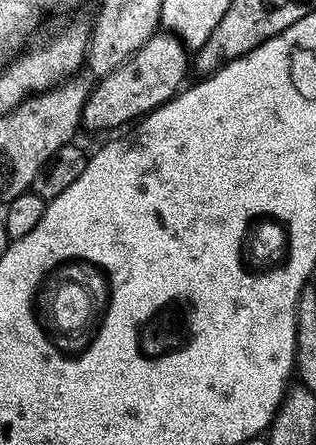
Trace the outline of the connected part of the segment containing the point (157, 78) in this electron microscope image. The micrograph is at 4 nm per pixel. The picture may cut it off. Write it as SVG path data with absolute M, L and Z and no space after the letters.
M156 32L131 58L124 60L120 68L93 83L82 109L82 126L90 130L118 132L121 126L137 123L155 108L170 101L187 81L185 49L187 47L178 35Z

